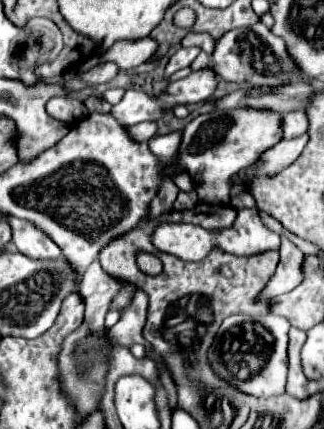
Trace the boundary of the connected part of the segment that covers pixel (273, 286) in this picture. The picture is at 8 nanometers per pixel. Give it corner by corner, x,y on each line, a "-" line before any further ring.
282,235
282,245
280,245
280,263
270,277
268,285
262,289
264,299
274,299
282,293
292,291
300,281
302,281
302,251
286,237

